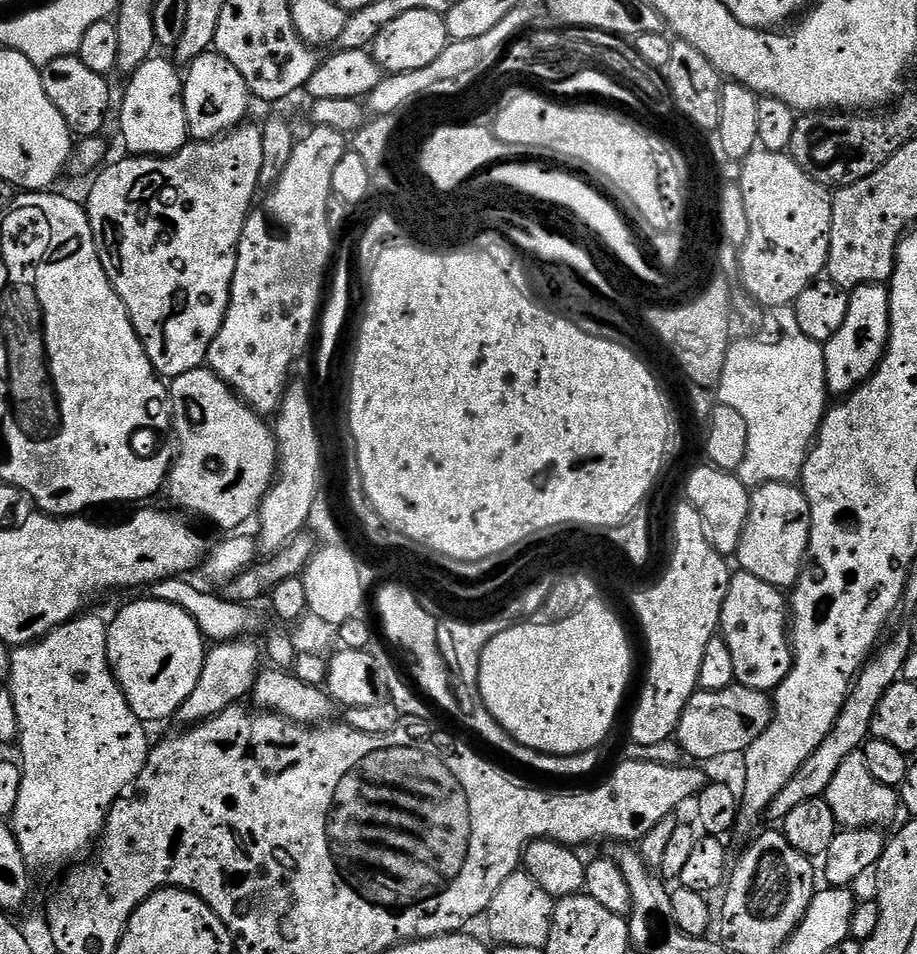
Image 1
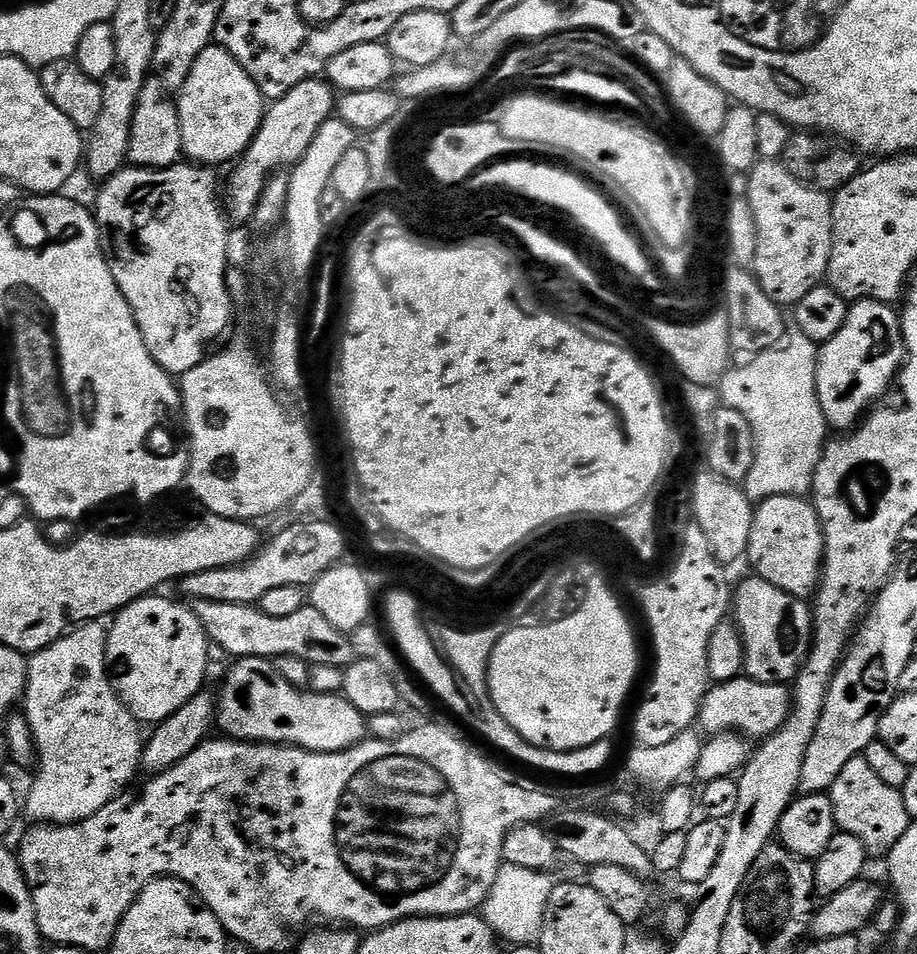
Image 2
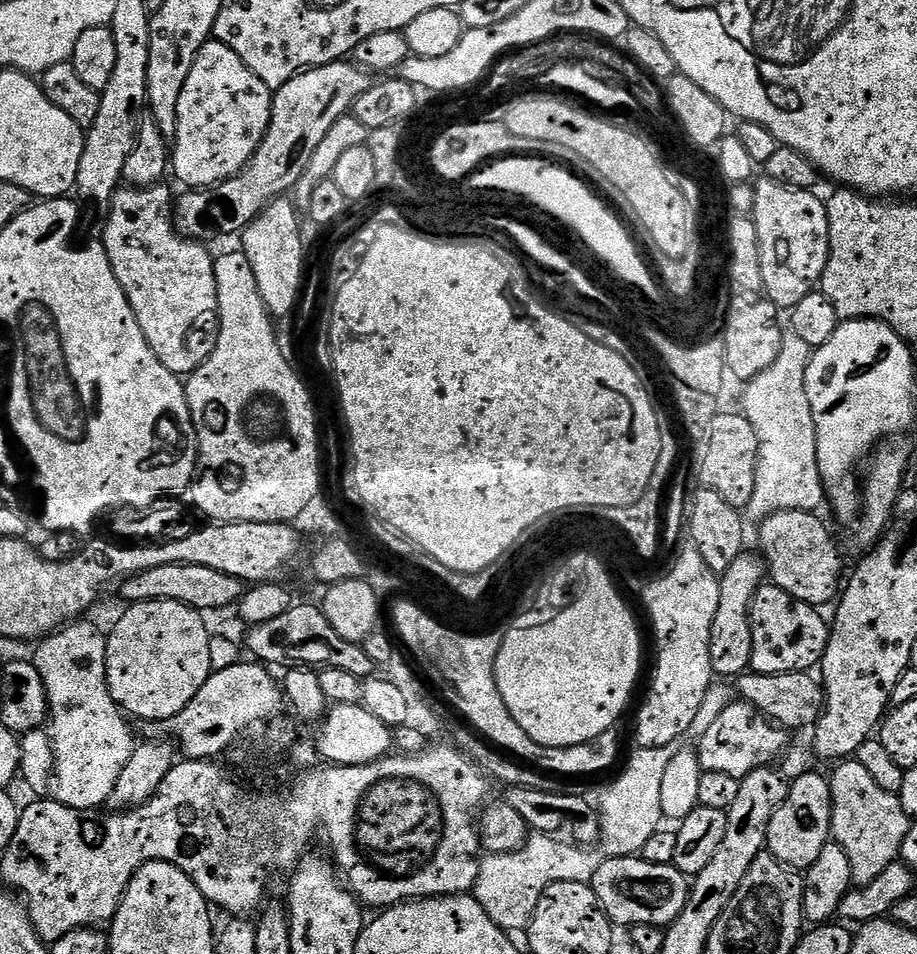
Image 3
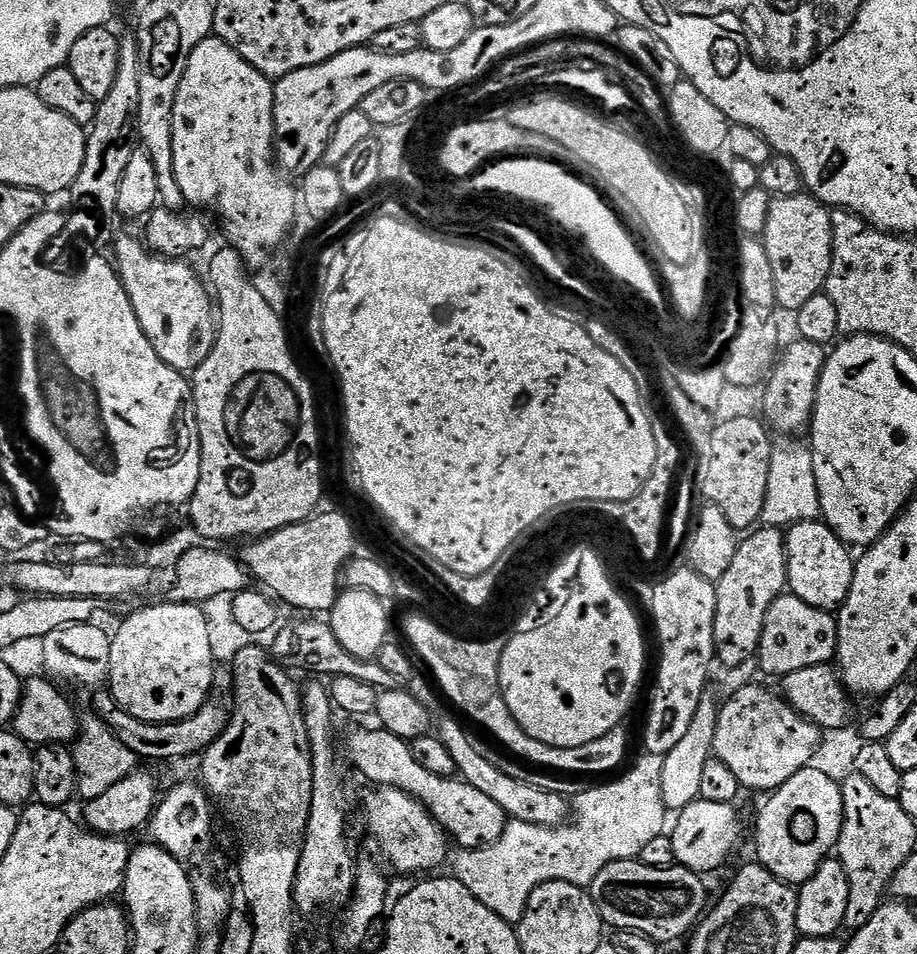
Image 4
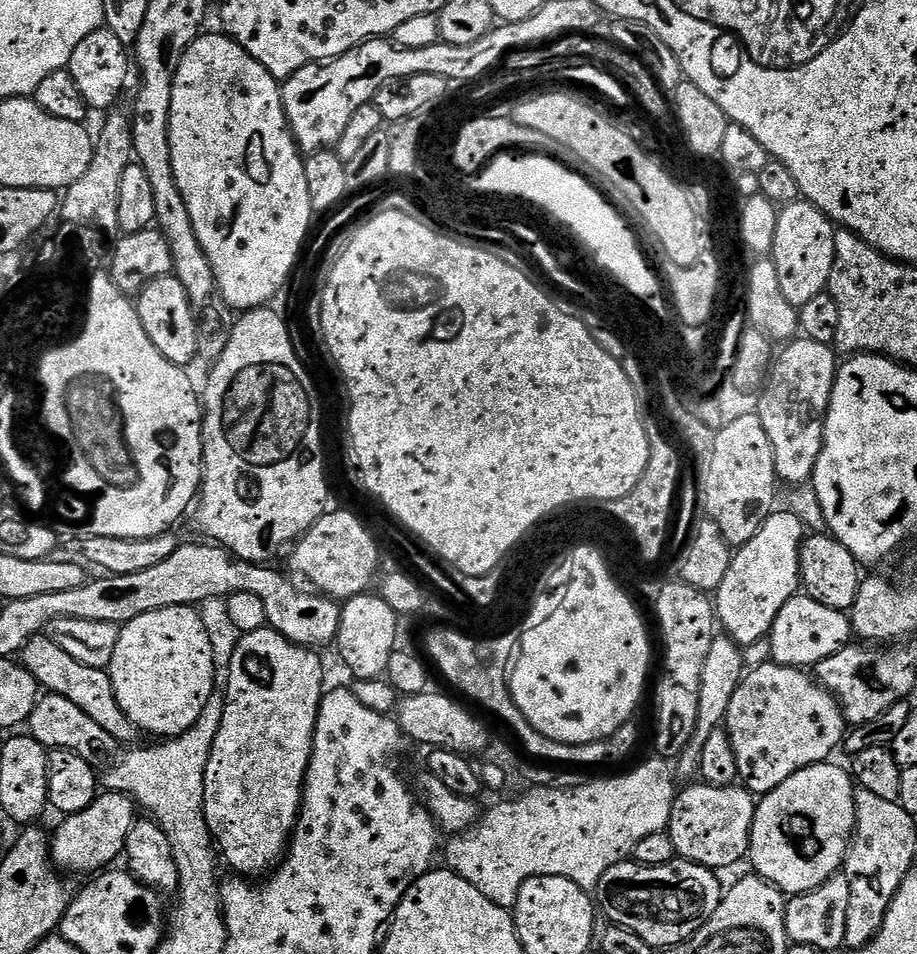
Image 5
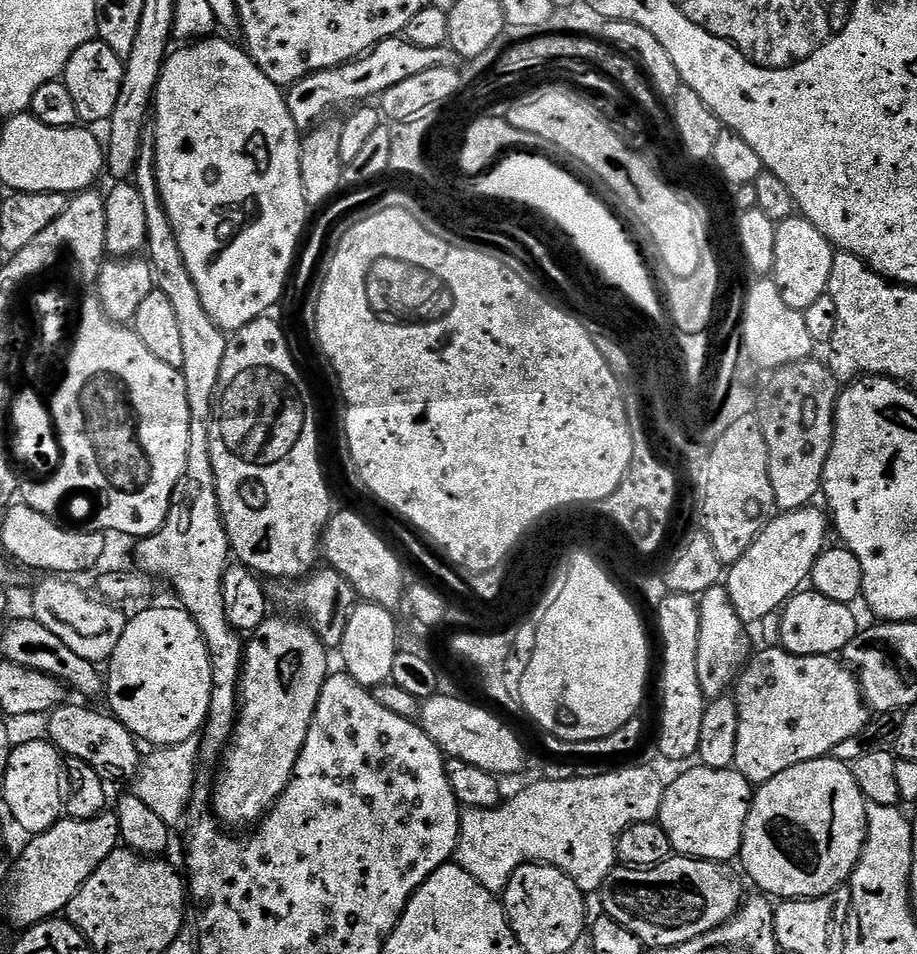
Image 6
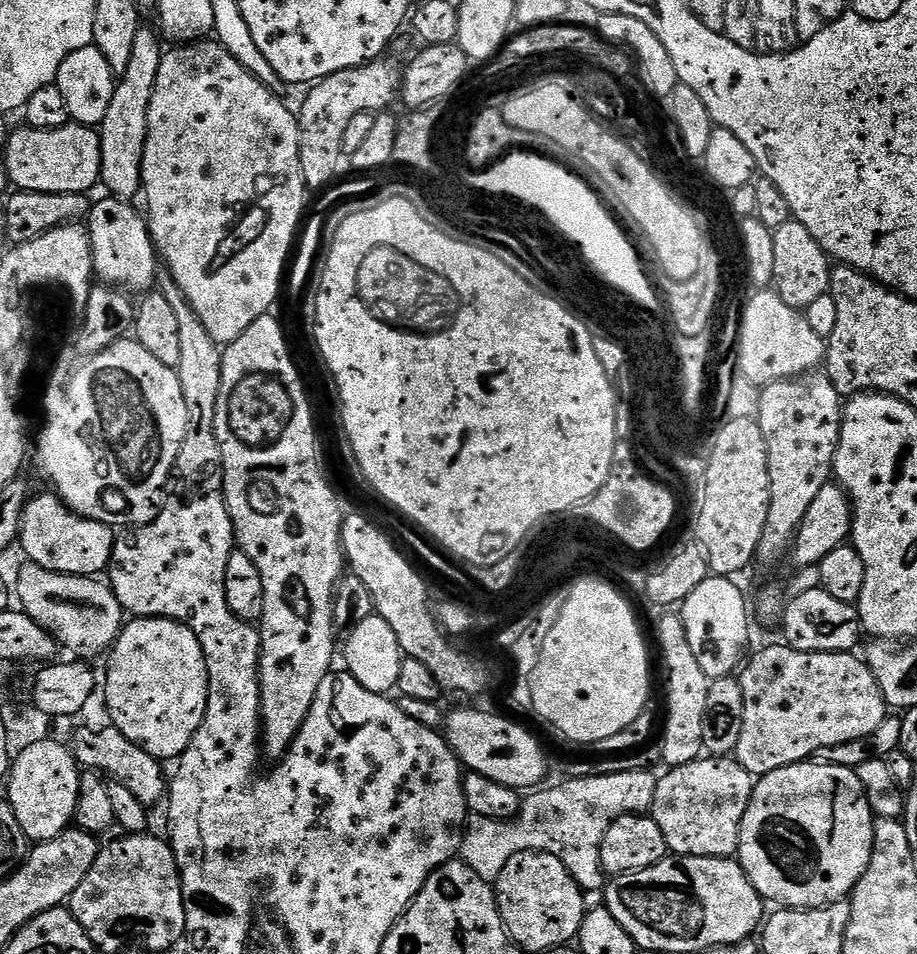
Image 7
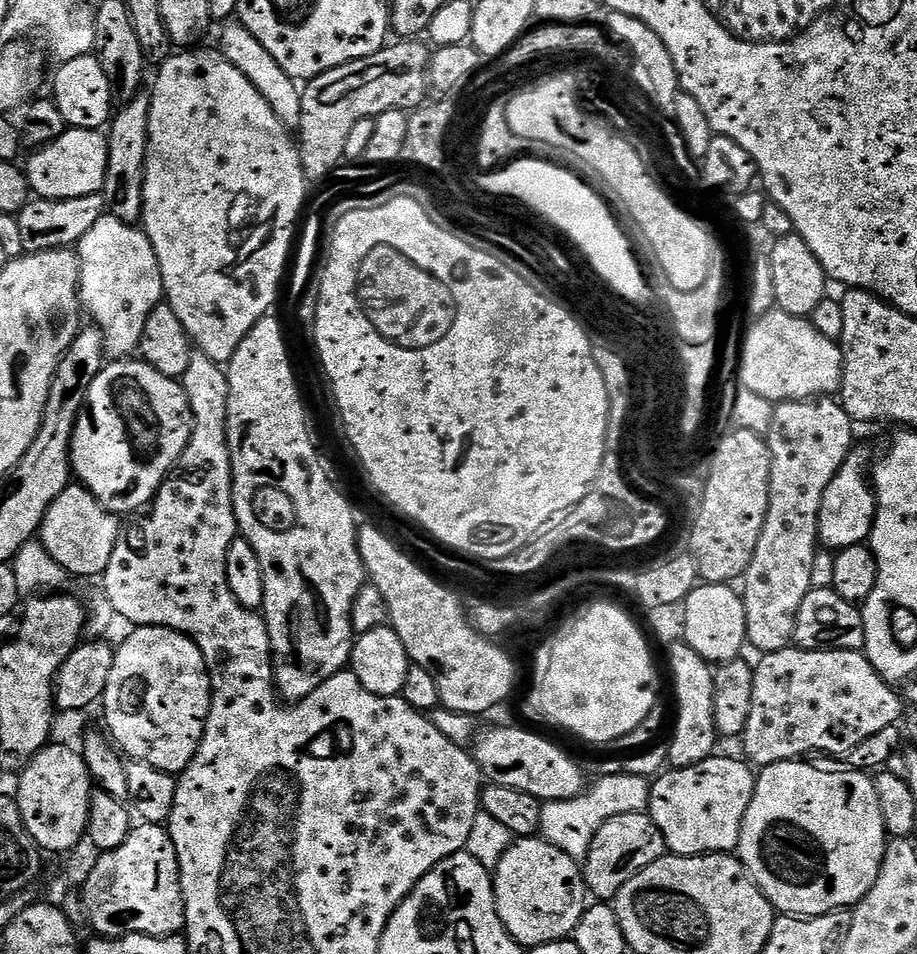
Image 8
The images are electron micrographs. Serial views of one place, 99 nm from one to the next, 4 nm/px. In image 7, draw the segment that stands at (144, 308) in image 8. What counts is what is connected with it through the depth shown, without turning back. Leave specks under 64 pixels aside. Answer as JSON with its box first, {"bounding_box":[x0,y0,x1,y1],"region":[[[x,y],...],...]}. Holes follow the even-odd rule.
{"bounding_box":[86,198,158,294],"region":[[[107,198],[91,205],[86,217],[88,236],[92,239],[92,270],[105,285],[119,286],[129,293],[144,294],[156,284],[158,253],[148,233],[148,221],[127,200]]]}

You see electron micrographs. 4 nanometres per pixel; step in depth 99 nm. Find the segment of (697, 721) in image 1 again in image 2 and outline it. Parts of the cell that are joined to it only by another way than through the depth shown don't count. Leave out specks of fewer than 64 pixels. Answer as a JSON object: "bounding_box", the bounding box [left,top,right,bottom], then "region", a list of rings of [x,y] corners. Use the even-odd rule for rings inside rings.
{"bounding_box":[698,674,792,742],"region":[[[746,674],[721,684],[713,683],[700,703],[698,728],[709,737],[734,732],[752,742],[760,742],[776,733],[788,720],[792,694],[788,684],[771,684],[752,680]]]}

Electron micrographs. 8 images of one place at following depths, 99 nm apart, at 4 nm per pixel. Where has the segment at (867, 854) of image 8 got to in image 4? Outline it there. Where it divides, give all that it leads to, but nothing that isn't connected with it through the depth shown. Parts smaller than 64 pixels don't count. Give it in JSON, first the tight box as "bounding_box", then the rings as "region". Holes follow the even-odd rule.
{"bounding_box":[755,767,844,886],"region":[[[805,767],[767,798],[769,798],[768,805],[761,810],[760,825],[756,828],[755,859],[765,864],[784,883],[793,886],[805,884],[818,871],[820,863],[833,855],[836,844],[840,840],[844,821],[840,784],[826,777],[821,771]]]}

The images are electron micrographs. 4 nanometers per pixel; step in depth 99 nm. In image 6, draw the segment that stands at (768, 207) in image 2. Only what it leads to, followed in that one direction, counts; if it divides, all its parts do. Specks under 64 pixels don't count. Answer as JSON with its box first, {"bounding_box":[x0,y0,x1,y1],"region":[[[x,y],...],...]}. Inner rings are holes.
{"bounding_box":[770,214,834,313],"region":[[[799,214],[776,224],[774,264],[770,278],[778,286],[778,294],[782,294],[782,302],[786,302],[786,306],[803,313],[806,306],[826,295],[830,266],[834,266],[834,249],[818,226]]]}

